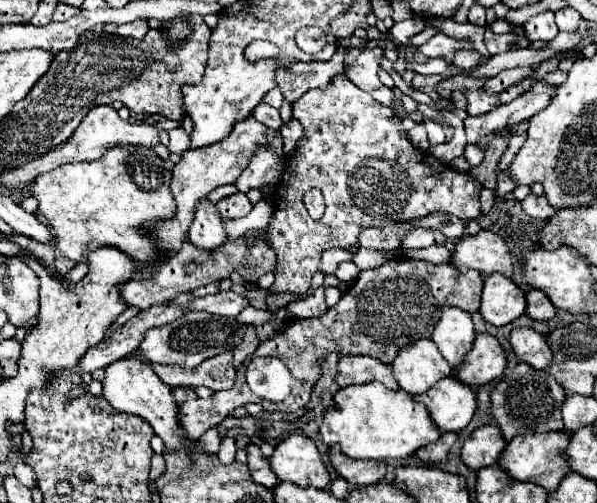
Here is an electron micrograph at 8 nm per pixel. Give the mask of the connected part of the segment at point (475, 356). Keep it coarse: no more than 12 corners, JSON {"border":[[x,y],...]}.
{"border":[[479,333],[453,375],[469,387],[501,379],[501,343]]}

